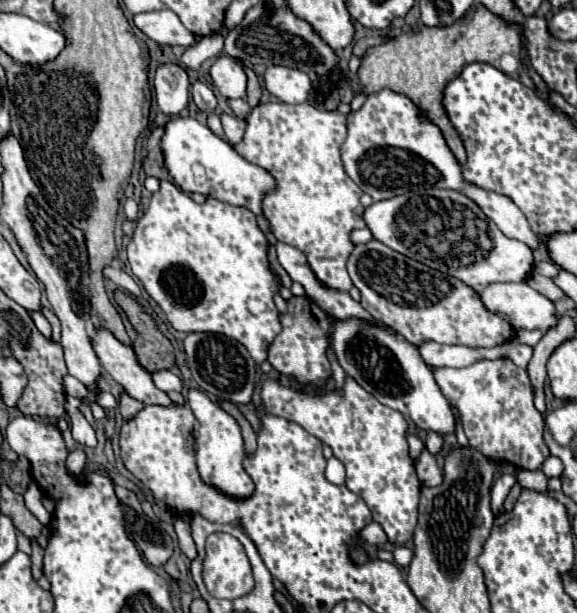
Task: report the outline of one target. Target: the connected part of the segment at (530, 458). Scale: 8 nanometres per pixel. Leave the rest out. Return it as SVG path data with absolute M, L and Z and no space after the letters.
M481 360L465 368L437 368L435 382L457 410L469 446L489 460L507 460L521 468L537 470L549 450L543 440L545 418L533 406L533 388L525 370L511 360Z

